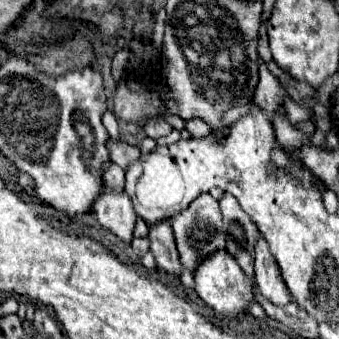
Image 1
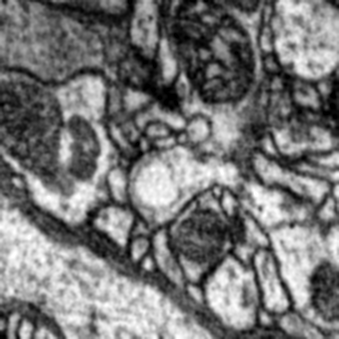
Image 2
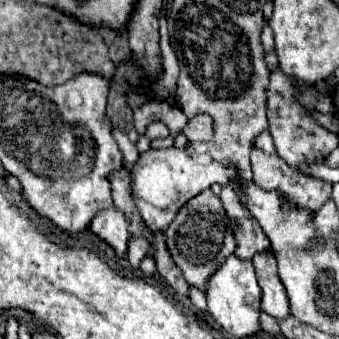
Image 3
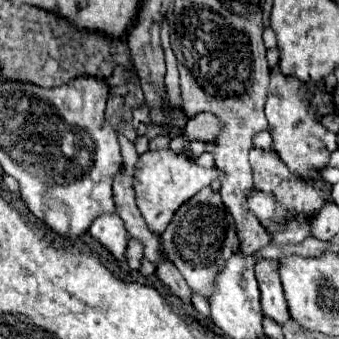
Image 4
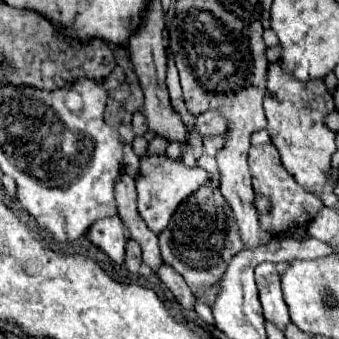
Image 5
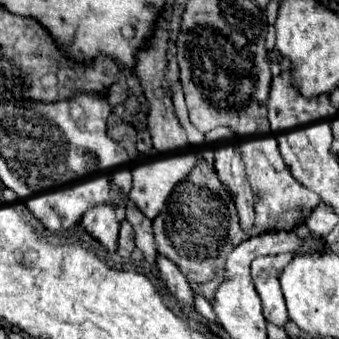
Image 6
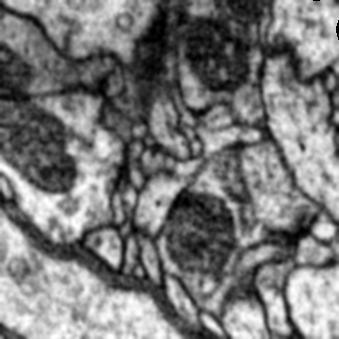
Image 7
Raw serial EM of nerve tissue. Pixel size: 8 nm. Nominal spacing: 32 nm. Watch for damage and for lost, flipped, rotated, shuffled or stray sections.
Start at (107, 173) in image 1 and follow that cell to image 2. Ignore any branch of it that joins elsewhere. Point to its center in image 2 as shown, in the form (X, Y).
(118, 177)

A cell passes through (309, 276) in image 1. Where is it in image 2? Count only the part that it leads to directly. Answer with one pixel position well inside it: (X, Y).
(311, 260)

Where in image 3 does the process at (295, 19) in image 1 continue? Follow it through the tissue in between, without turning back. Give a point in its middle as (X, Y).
(311, 33)

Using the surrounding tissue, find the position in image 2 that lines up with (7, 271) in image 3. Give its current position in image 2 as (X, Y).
(7, 271)

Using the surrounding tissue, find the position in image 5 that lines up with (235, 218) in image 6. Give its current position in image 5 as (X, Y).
(237, 225)

